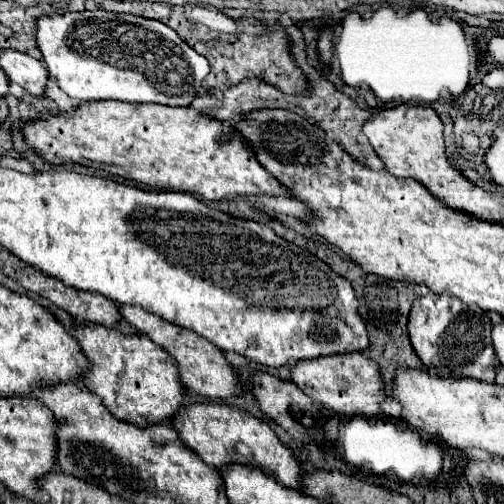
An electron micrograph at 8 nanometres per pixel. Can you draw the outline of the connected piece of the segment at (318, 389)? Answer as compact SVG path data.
M338 354L334 358L314 358L314 362L298 362L292 368L292 382L298 384L314 402L322 404L326 410L332 410L342 416L380 416L380 404L386 400L384 378L380 374L378 362L358 354Z

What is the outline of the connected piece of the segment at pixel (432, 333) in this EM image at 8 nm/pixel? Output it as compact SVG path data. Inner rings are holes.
M428 292L412 304L410 312L410 342L416 354L426 364L428 372L442 378L476 378L482 382L494 382L500 368L498 356L492 346L492 320L478 306L466 306L456 296L444 292Z

